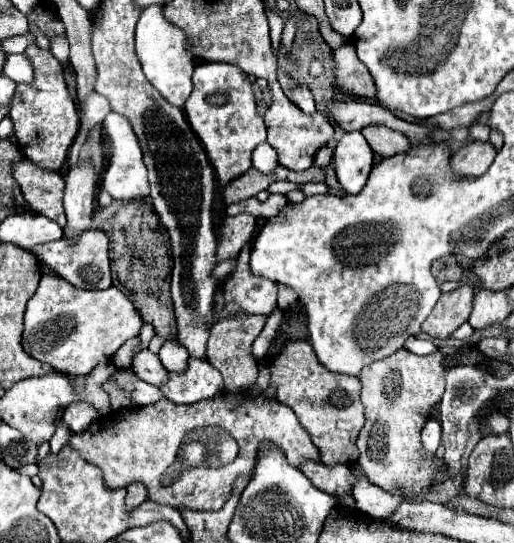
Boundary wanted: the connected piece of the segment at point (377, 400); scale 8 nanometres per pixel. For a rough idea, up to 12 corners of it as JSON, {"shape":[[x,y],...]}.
{"shape":[[395,351],[361,375],[359,475],[425,497],[449,477],[421,429],[441,351]]}

